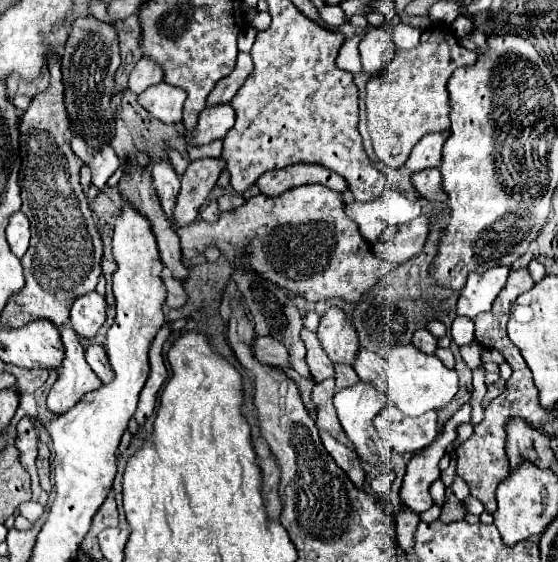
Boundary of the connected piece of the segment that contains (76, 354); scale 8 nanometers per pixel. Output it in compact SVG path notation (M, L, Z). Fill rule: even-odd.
M60 327L60 337L66 347L66 357L58 371L58 381L48 393L48 409L58 417L72 409L86 391L96 391L102 381L90 371L84 361L84 347L72 327Z

